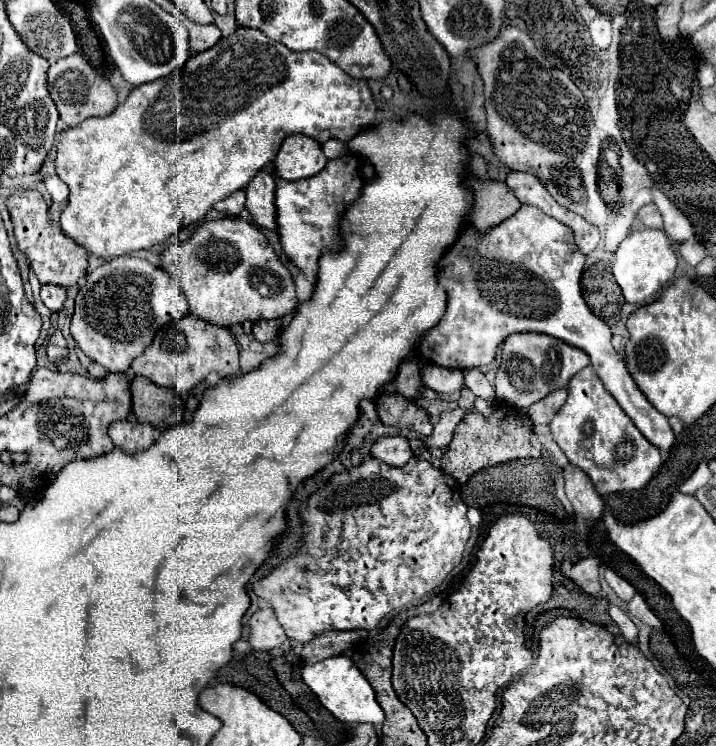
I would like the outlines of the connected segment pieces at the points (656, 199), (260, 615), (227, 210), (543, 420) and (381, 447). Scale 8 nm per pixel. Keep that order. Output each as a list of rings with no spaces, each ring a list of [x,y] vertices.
[[[653,186],[651,193],[652,202],[656,204],[656,208],[660,210],[662,218],[664,218],[664,232],[678,244],[688,240],[694,234],[692,224],[688,222],[688,218],[660,192],[658,186]]]
[[[260,608],[250,618],[250,646],[254,650],[272,650],[286,640],[286,634],[280,622],[274,616],[272,608]]]
[[[236,190],[214,206],[224,216],[238,216],[244,210],[244,190]]]
[[[564,386],[564,388],[556,390],[556,392],[550,392],[542,400],[538,400],[536,404],[532,404],[532,408],[528,408],[528,414],[532,416],[534,426],[538,426],[538,424],[550,424],[552,418],[554,418],[554,414],[564,404],[566,396],[568,396],[568,388]]]
[[[382,436],[374,442],[372,456],[390,466],[404,466],[412,458],[412,450],[402,436]]]

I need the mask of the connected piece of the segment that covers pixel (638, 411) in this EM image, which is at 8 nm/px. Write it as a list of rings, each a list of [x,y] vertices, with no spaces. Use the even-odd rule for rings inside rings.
[[[522,204],[514,216],[504,224],[496,224],[492,232],[484,232],[484,236],[472,224],[466,224],[438,262],[438,284],[448,296],[446,314],[418,342],[414,354],[428,364],[466,370],[488,366],[496,356],[496,348],[512,332],[550,334],[584,350],[606,390],[618,400],[636,428],[654,446],[668,450],[674,444],[668,418],[636,388],[624,358],[610,344],[610,328],[590,312],[582,298],[580,276],[584,260],[574,244],[572,230],[530,204]]]

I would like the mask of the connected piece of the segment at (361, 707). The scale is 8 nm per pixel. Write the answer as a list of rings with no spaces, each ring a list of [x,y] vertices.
[[[332,656],[322,662],[310,664],[302,668],[304,682],[312,688],[324,708],[328,708],[340,722],[370,722],[380,726],[384,722],[384,710],[376,702],[374,688],[366,680],[366,676],[354,666],[354,662],[346,656]]]

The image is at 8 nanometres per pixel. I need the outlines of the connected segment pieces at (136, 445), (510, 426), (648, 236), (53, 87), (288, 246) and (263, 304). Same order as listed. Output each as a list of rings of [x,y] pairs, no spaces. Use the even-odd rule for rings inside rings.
[[[124,420],[124,422],[114,422],[108,428],[108,436],[114,442],[116,448],[120,448],[126,454],[136,454],[142,452],[144,448],[150,448],[154,438],[152,438],[152,426],[140,424],[136,420]]]
[[[468,412],[456,426],[456,436],[452,438],[452,444],[448,444],[440,460],[440,468],[458,482],[466,482],[468,476],[480,468],[488,468],[514,458],[540,458],[540,452],[530,442],[530,434],[532,428],[524,428],[524,424],[516,422],[516,418],[486,418],[480,416],[480,412]]]
[[[636,230],[626,240],[620,242],[620,248],[614,254],[612,274],[622,288],[626,302],[646,302],[652,294],[664,288],[676,270],[676,254],[662,230]]]
[[[82,54],[66,56],[66,58],[62,58],[62,60],[58,60],[56,64],[50,66],[48,90],[50,90],[52,100],[58,106],[60,120],[68,128],[74,128],[76,124],[80,124],[80,122],[84,122],[86,118],[92,118],[92,116],[106,116],[118,106],[116,88],[112,86],[112,82],[98,68],[94,68]]]
[[[346,152],[328,162],[328,166],[308,178],[308,180],[280,180],[274,172],[276,180],[276,222],[278,222],[278,236],[286,256],[298,266],[298,270],[306,276],[306,280],[316,286],[318,280],[318,262],[324,252],[334,252],[342,248],[342,232],[340,220],[344,212],[352,206],[356,198],[362,194],[362,178],[358,166],[362,162],[360,154]]]
[[[240,218],[208,220],[186,240],[160,254],[160,268],[178,280],[184,290],[190,314],[232,328],[246,320],[282,318],[296,306],[294,280],[278,260],[258,226]]]

